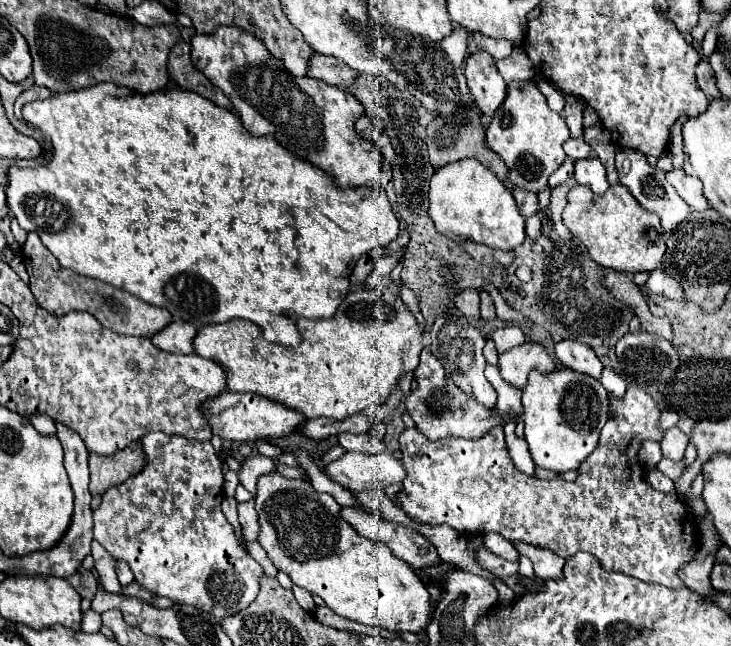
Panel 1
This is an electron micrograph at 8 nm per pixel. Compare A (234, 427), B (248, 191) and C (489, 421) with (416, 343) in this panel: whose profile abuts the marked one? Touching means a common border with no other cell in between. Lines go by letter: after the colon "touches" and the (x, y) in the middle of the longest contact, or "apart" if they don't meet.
A: touches (269, 399)
B: touches (262, 331)
C: touches (418, 358)

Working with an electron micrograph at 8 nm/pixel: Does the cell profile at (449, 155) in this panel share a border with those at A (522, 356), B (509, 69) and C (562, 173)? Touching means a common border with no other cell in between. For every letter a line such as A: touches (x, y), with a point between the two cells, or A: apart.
A: apart
B: apart
C: apart

